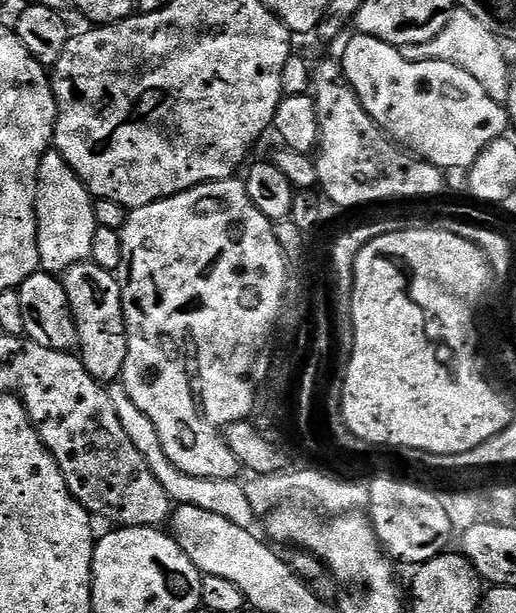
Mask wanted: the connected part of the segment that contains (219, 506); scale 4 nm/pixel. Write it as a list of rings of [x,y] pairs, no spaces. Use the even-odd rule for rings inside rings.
[[[114,382],[108,385],[111,402],[115,402],[115,414],[119,414],[119,422],[123,422],[123,430],[127,430],[127,438],[135,445],[135,450],[147,458],[147,466],[151,466],[151,474],[159,478],[163,490],[167,490],[169,499],[177,504],[195,506],[199,510],[207,510],[210,514],[223,514],[227,522],[235,522],[235,526],[243,526],[243,530],[254,531],[259,524],[259,516],[251,508],[247,490],[240,479],[216,480],[215,478],[195,478],[191,474],[183,474],[167,454],[163,454],[163,442],[159,442],[159,434],[155,434],[155,426],[151,426],[151,418],[131,402],[124,384]],[[258,522],[258,524],[257,524]]]

